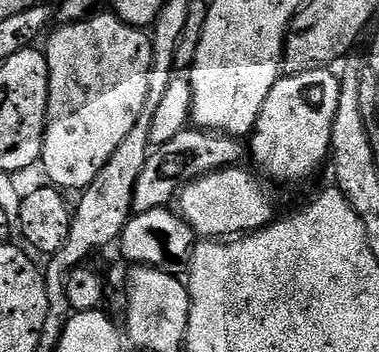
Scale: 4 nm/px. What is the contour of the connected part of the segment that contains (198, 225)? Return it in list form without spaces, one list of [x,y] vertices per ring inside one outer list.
[[[241,166],[226,167],[182,188],[176,200],[176,210],[194,230],[195,236],[206,241],[222,241],[227,237],[248,235],[275,222],[274,199],[266,192],[267,184],[253,170],[242,170]]]

